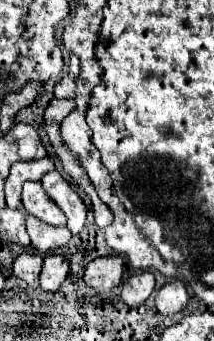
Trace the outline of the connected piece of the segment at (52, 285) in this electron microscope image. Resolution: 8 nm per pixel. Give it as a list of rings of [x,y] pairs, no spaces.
[[[45,255],[43,269],[41,269],[41,289],[45,291],[57,291],[61,281],[69,273],[69,261],[63,255]]]

